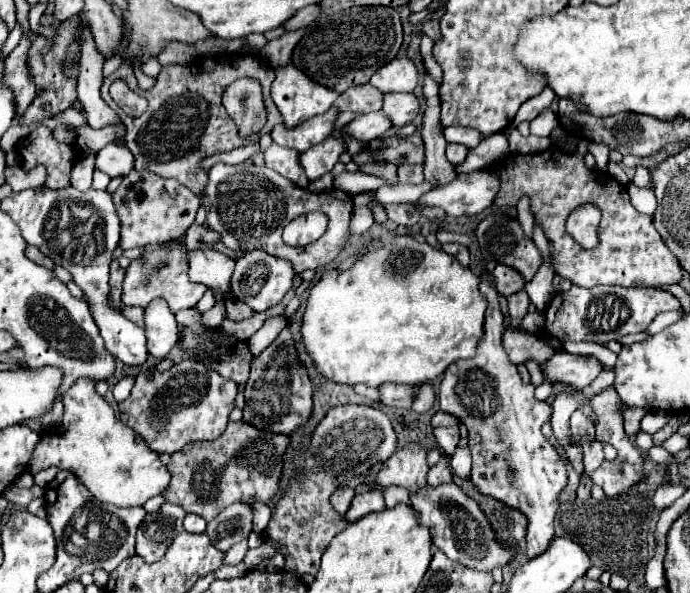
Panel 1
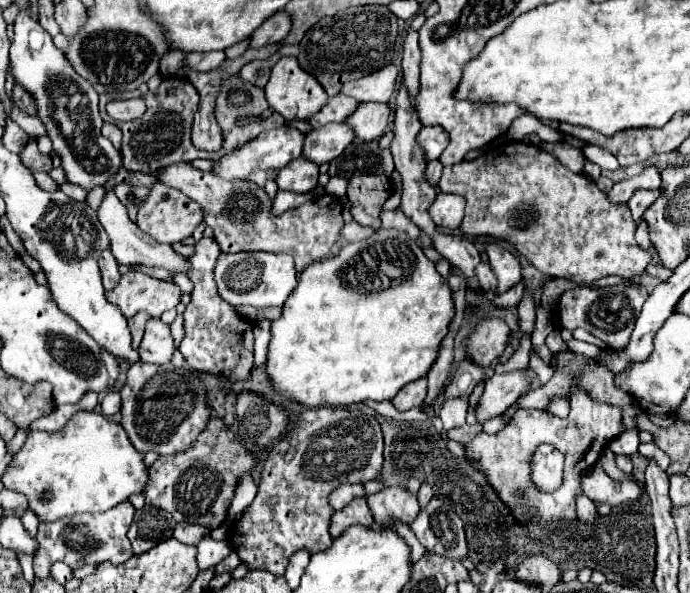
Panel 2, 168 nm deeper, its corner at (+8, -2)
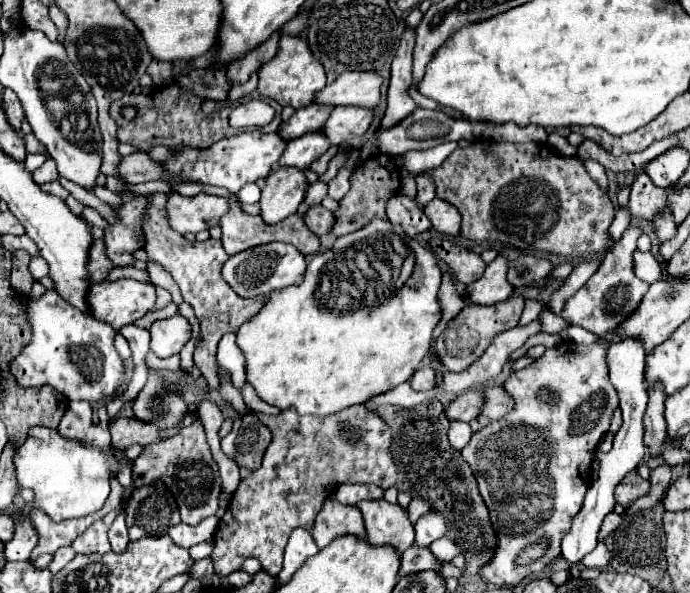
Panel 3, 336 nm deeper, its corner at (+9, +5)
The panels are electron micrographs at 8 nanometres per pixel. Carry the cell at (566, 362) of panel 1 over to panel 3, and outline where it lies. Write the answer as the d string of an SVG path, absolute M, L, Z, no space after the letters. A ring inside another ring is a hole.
M470 389L448 405L448 409L444 411L444 417L448 421L470 423L480 415L480 409L482 409L482 389Z

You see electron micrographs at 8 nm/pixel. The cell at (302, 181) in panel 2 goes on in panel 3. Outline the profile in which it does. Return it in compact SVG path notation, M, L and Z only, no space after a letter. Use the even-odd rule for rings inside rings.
M280 167L270 173L260 199L260 217L268 225L276 225L298 211L306 195L306 177L294 167Z

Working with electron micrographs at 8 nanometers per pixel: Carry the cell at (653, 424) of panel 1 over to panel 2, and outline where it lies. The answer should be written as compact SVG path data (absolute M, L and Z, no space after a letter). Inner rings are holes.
M637 428L625 430L625 434L619 434L617 438L613 438L609 442L609 450L613 454L625 454L625 456L635 454L637 446L639 446L639 432L637 432Z

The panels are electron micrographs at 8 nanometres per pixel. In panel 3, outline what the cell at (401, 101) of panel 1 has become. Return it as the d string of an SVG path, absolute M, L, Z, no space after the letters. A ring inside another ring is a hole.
M336 107L320 129L330 145L340 147L342 143L360 145L370 131L372 111L364 107Z

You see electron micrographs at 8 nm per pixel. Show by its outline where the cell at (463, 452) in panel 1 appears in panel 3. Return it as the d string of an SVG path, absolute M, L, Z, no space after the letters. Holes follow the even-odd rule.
M450 421L450 445L454 449L464 449L468 445L468 439L470 439L472 431L470 431L470 425L468 423L454 423Z

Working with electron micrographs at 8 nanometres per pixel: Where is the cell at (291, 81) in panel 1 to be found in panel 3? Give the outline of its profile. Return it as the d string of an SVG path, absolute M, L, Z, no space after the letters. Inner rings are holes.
M286 33L280 35L280 47L278 47L276 57L272 61L264 63L258 71L258 91L260 91L260 95L274 99L282 107L292 105L294 109L300 109L300 107L312 105L314 93L320 91L320 87L324 87L324 85L326 85L324 67L318 59L314 59L312 51L308 51L306 39L286 35Z

